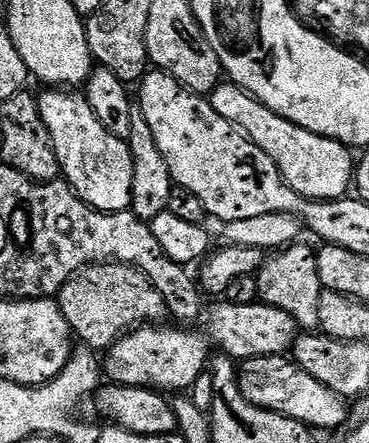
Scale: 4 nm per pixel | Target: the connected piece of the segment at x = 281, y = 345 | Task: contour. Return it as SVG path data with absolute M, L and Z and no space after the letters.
M225 300L219 301L219 306L205 319L210 329L210 338L219 347L221 353L229 354L235 360L245 360L256 356L285 355L293 347L300 328L280 308L272 308L259 300L252 304L228 304Z

